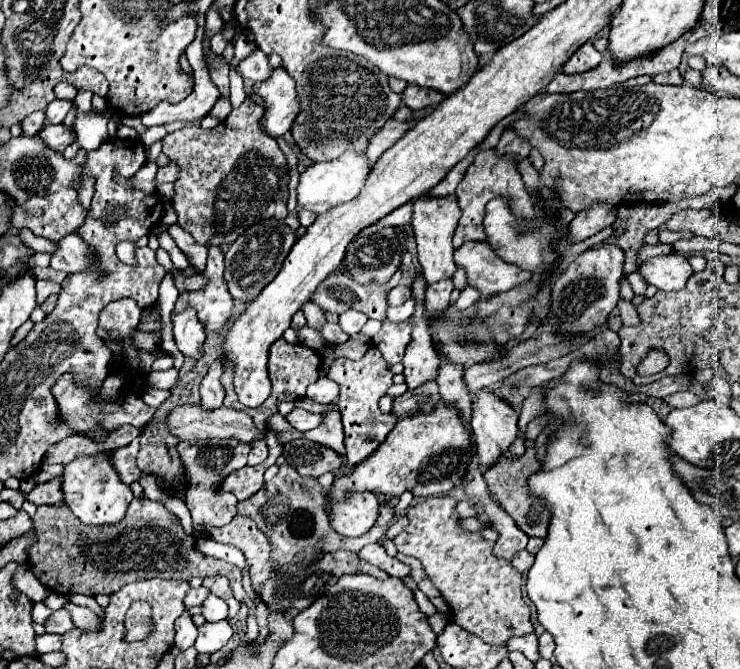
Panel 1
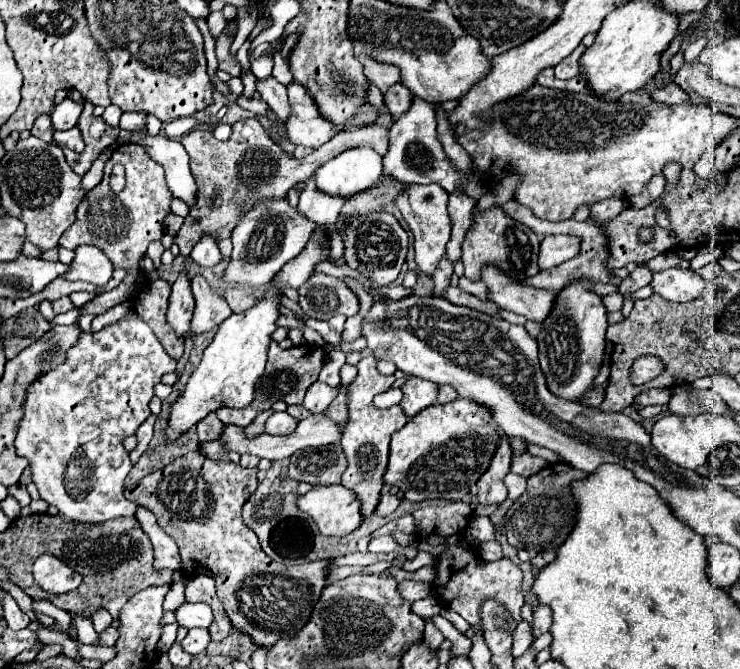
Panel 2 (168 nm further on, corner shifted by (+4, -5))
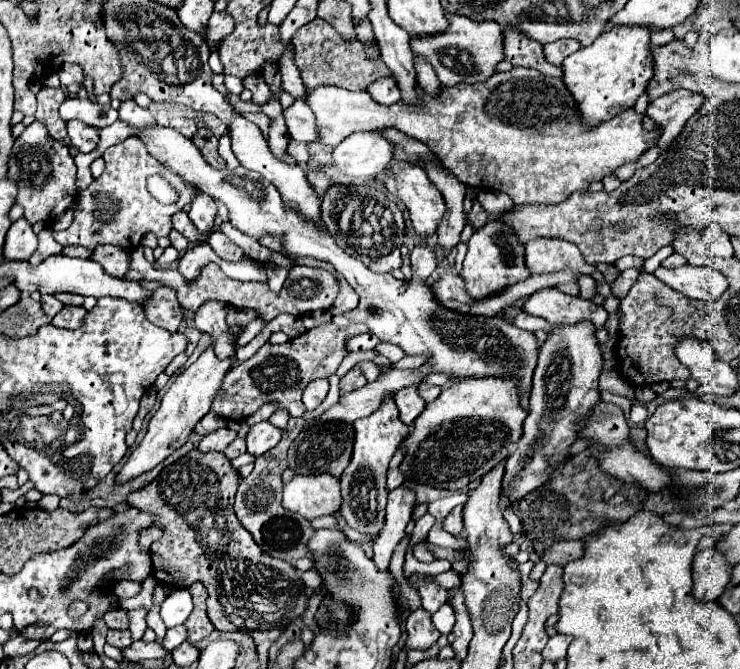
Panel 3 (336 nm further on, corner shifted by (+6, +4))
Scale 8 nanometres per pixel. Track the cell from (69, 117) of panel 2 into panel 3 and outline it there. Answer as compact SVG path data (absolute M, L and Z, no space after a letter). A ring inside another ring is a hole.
M70 97L60 105L60 117L64 121L78 119L78 121L84 121L86 125L102 129L112 125L118 119L118 111L112 109L110 105L100 105L98 101Z

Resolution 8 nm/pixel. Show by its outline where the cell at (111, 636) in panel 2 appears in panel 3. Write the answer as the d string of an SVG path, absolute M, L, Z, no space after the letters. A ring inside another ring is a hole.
M110 629L110 631L108 631L108 637L106 637L106 643L114 645L114 647L118 647L118 649L126 649L126 647L132 645L130 631L128 631L128 629L126 629L126 631L114 631L114 629Z

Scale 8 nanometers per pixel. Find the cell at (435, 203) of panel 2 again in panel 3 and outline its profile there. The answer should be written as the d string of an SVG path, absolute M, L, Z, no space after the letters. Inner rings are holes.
M394 161L390 163L390 169L398 173L384 181L386 189L408 207L416 233L420 233L422 237L430 237L444 217L442 193L418 165Z

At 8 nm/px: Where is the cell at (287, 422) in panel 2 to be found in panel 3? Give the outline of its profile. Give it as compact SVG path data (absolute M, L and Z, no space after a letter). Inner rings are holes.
M268 421L256 423L250 427L248 435L246 435L246 453L250 453L252 457L260 457L262 453L266 453L268 449L276 447L278 439L282 437L282 429L270 425Z

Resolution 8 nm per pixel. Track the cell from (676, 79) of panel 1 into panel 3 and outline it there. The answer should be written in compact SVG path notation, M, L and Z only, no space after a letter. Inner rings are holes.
M674 89L648 105L646 111L648 117L652 117L656 123L664 127L664 133L658 139L660 149L666 149L670 141L674 141L678 131L682 131L682 125L686 125L686 121L696 113L702 101L704 97L698 93L686 89Z

